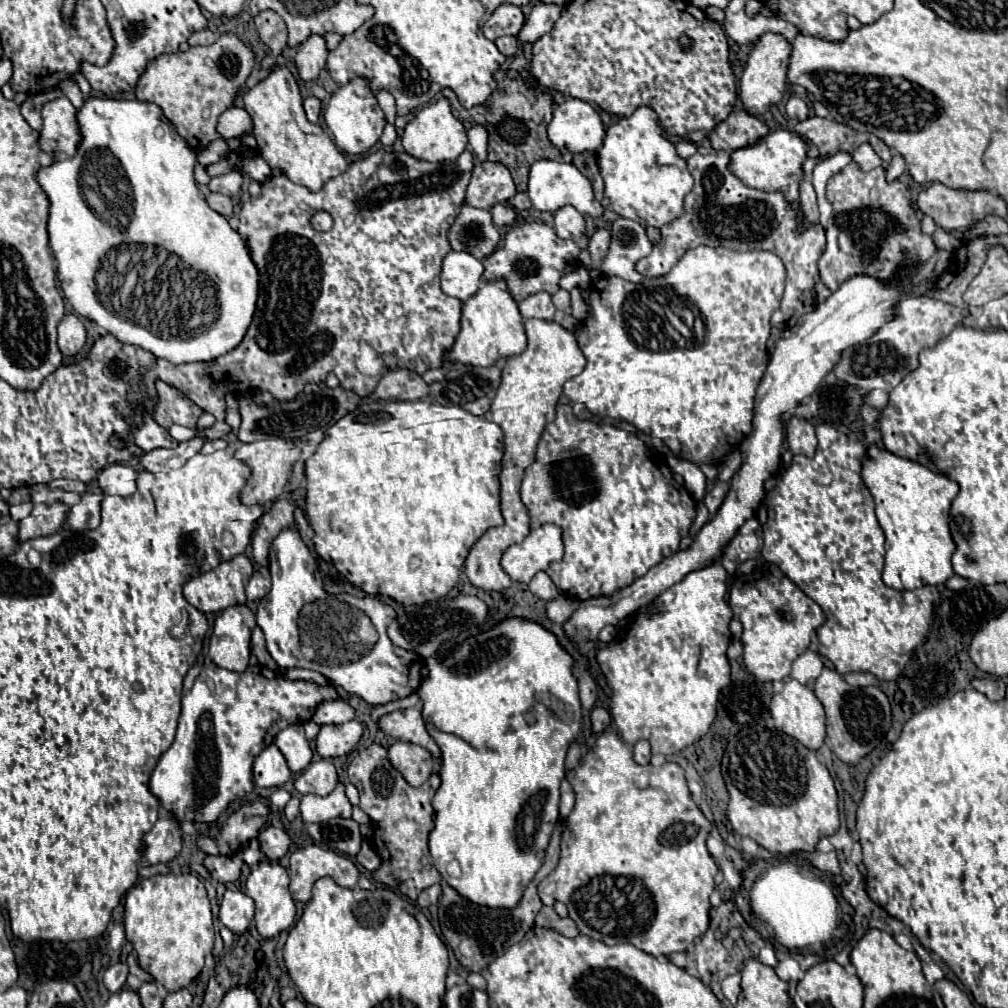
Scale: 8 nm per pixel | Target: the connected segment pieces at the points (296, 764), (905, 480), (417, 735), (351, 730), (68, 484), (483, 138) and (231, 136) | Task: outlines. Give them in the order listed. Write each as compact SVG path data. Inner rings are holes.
M290 724L274 738L274 744L284 754L288 768L294 774L300 774L312 760L312 748L304 736L302 724Z
M870 446L864 460L862 478L874 498L876 516L886 536L886 556L882 580L896 590L916 590L926 584L946 584L954 576L952 554L956 544L948 528L948 512L958 484L940 472L930 472L922 464L894 456L884 448Z
M408 708L408 710L396 710L392 714L386 714L380 718L378 728L396 740L420 744L422 748L426 748L432 754L432 758L438 766L442 764L442 752L440 752L438 744L432 740L432 736L428 734L420 710Z
M350 720L344 724L326 724L316 738L316 750L322 758L346 756L362 738L362 724Z
M54 480L54 482L50 482L50 486L62 488L62 490L68 490L68 492L78 492L78 494L86 492L86 486L80 480Z
M472 124L468 130L468 144L478 160L486 160L486 144L488 144L488 132L480 124Z
M230 106L226 112L220 114L216 130L226 142L240 140L246 134L252 134L252 118L244 108Z

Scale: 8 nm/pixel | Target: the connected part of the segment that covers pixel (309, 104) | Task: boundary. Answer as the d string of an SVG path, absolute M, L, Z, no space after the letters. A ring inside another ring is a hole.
M308 96L308 98L304 100L304 110L306 110L308 120L310 120L312 124L316 124L316 122L318 122L318 116L320 116L320 100L314 98L314 96Z

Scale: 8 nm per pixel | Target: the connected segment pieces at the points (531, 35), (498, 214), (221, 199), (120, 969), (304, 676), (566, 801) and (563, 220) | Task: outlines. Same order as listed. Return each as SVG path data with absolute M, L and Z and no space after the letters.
M538 2L532 8L526 24L520 28L520 32L518 32L516 38L520 42L524 42L524 44L534 44L540 36L544 36L546 32L550 32L550 28L556 24L560 12L562 12L562 6Z
M498 204L492 208L492 218L496 226L506 226L510 228L516 222L516 210L508 204Z
M208 194L206 196L206 202L208 202L208 206L212 208L212 210L216 210L218 214L222 214L222 216L230 216L232 214L232 200L228 198L228 196L224 196L224 194Z
M118 962L114 966L110 966L106 972L104 972L104 986L110 990L110 992L118 992L124 988L126 984L126 976L128 976L128 966Z
M292 668L286 670L284 675L289 680L306 680L308 682L314 682L314 684L320 684L320 686L328 686L328 680L316 671Z
M564 780L560 786L560 816L566 818L572 812L572 808L574 808L574 792L568 780Z
M564 206L554 214L554 228L560 238L578 240L586 234L586 220L574 206Z

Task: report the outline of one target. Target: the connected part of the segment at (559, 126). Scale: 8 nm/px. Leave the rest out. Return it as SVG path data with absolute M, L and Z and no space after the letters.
M568 98L556 106L548 138L554 146L566 148L572 154L598 150L604 142L604 126L600 114L588 102Z

